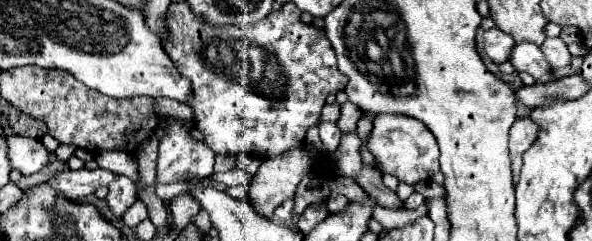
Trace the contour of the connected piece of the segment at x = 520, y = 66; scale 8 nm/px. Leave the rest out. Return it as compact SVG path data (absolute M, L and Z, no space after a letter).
M517 43L511 51L509 61L515 67L515 71L525 71L525 73L533 75L539 83L551 81L551 77L549 77L551 67L549 67L547 59L543 57L543 53L539 51L539 47L535 47L533 43Z

